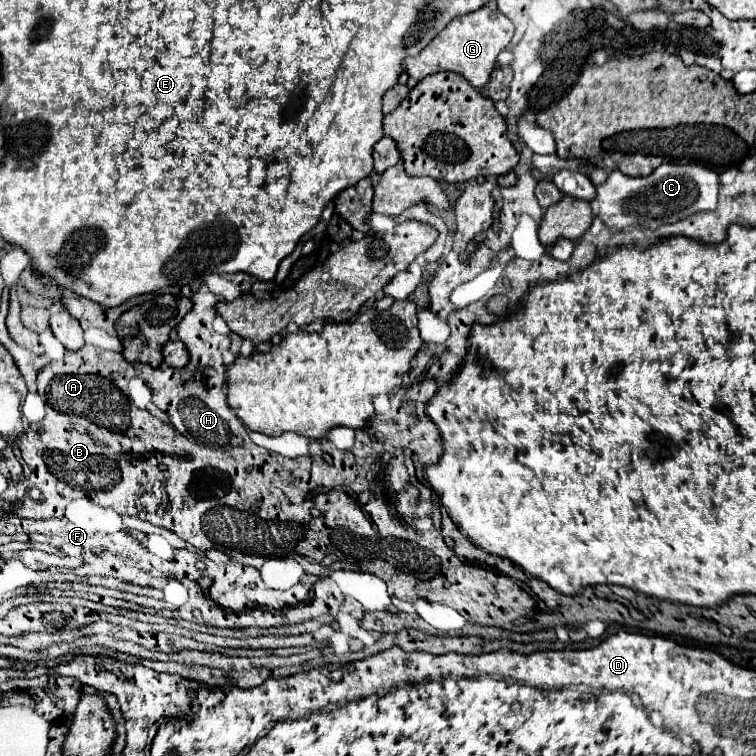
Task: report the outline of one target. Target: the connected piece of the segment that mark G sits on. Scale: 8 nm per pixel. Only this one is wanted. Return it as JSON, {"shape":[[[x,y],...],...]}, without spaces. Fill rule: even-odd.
{"shape":[[[481,7],[453,19],[435,39],[431,39],[431,43],[417,57],[407,57],[407,73],[409,77],[415,77],[419,81],[437,71],[451,71],[463,75],[475,89],[481,89],[487,83],[491,69],[495,67],[497,55],[509,45],[511,37],[513,23],[501,11]]]}

